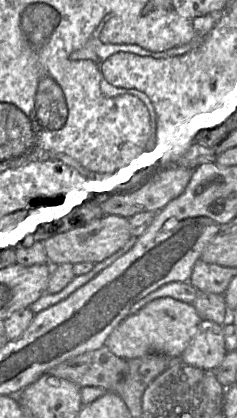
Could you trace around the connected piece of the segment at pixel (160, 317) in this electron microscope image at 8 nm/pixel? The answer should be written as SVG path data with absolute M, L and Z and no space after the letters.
M171 297L157 298L136 314L128 315L105 340L104 346L125 360L140 358L150 353L161 353L179 359L200 322L192 304Z

